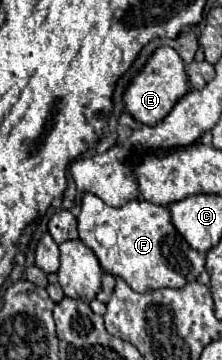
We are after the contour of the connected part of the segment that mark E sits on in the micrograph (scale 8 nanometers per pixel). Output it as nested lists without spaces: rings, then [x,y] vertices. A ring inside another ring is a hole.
[[[160,47],[150,57],[146,67],[134,77],[132,85],[126,89],[124,103],[126,103],[128,113],[136,121],[140,121],[144,125],[156,125],[172,111],[176,101],[180,97],[184,97],[188,91],[190,91],[190,85],[188,85],[188,75],[184,71],[184,61],[172,47]]]

